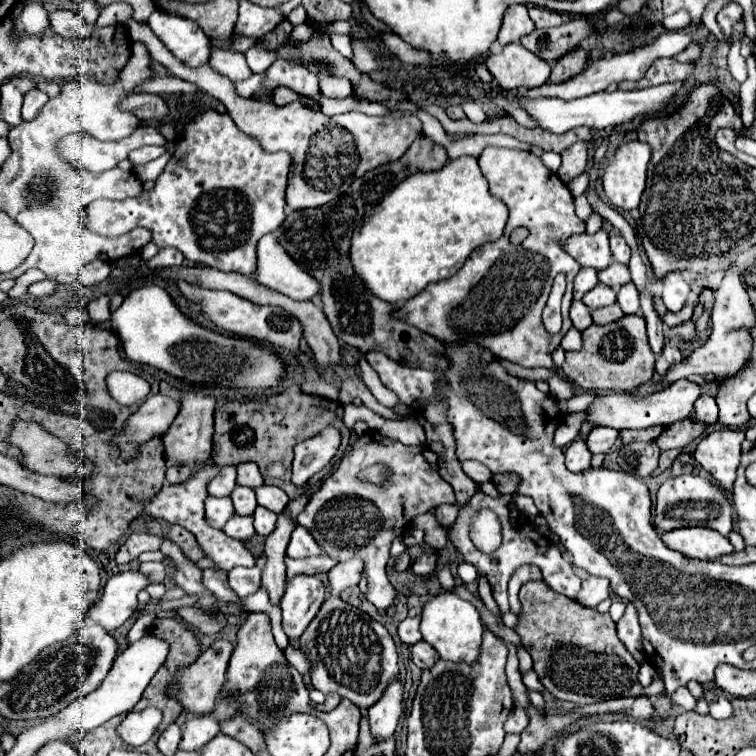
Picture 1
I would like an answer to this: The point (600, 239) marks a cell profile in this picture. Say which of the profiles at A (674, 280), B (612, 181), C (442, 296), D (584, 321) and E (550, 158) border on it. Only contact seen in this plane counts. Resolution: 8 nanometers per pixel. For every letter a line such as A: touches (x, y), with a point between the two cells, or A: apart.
A: apart
B: apart
C: touches (568, 252)
D: apart
E: apart

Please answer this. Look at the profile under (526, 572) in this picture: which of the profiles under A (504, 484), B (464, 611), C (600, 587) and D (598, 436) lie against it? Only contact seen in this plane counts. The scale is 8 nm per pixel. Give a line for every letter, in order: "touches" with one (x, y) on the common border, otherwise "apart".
A: apart
B: apart
C: apart
D: apart

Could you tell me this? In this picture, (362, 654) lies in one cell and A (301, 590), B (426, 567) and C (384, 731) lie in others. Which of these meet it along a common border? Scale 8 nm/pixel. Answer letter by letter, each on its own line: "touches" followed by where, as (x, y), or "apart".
A: touches (315, 613)
B: apart
C: touches (383, 693)

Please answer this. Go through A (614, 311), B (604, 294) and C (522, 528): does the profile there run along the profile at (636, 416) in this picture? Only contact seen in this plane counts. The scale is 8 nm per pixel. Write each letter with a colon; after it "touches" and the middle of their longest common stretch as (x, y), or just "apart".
A: apart
B: apart
C: apart

